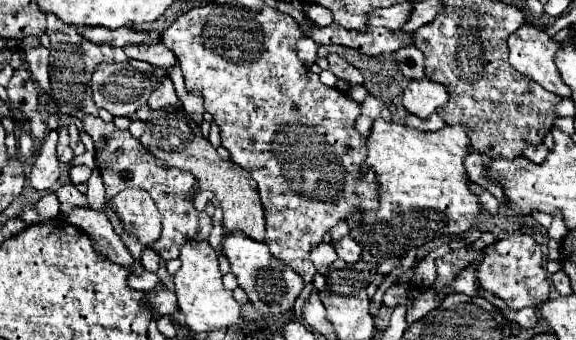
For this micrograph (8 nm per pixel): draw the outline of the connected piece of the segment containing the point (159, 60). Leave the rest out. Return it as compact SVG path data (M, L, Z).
M155 43L153 47L125 47L125 55L129 59L139 59L147 61L153 67L163 67L167 69L165 73L171 75L173 65L177 65L177 57L171 49L167 49L163 43Z

